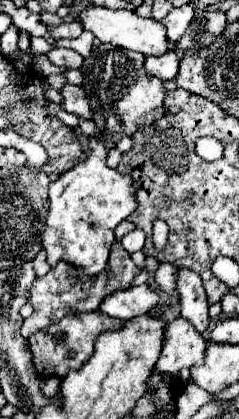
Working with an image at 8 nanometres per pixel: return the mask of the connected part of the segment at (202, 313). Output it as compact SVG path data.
M181 267L177 271L177 289L181 295L181 317L187 319L197 333L205 333L209 325L209 303L201 277L195 271Z

